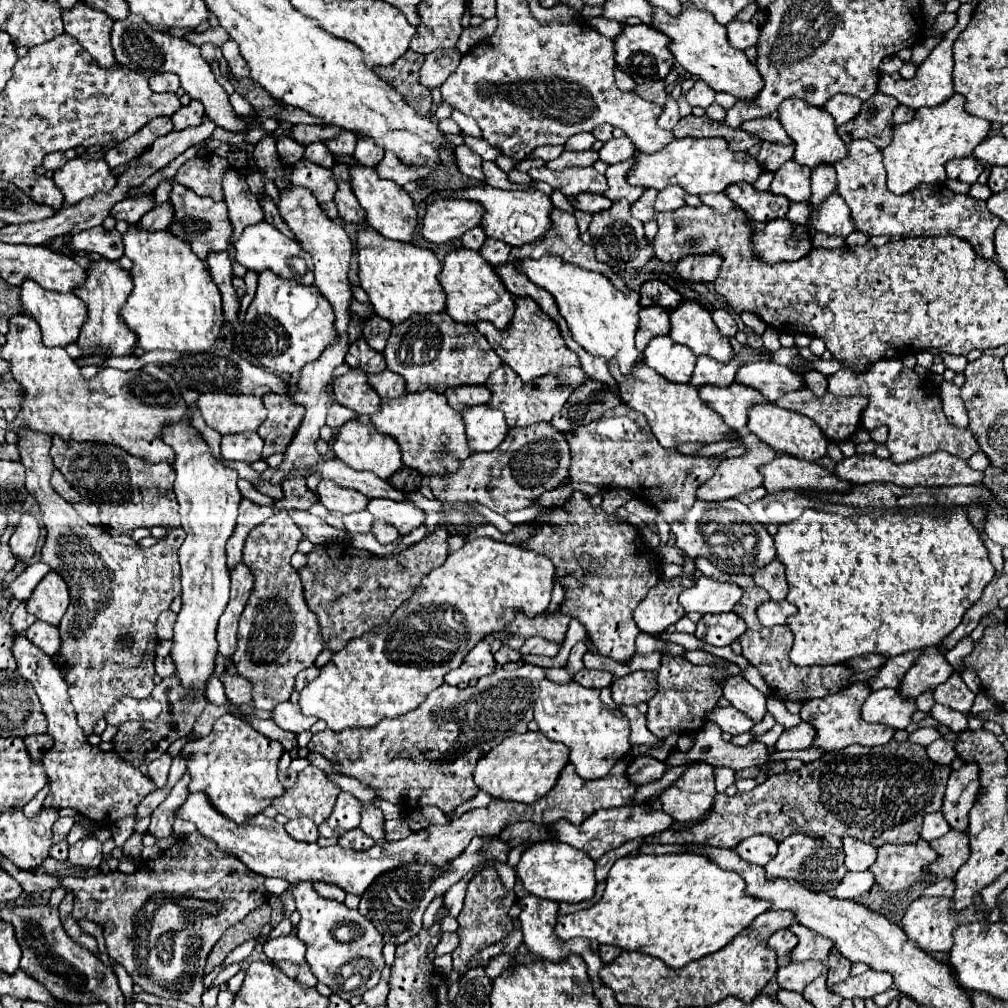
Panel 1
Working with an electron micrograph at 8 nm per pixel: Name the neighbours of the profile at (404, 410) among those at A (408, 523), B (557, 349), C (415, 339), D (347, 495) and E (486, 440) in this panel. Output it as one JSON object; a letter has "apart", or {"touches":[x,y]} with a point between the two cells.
{"A":"apart","B":"apart","C":{"touches":[426,389]},"D":"apart","E":{"touches":[465,433]}}

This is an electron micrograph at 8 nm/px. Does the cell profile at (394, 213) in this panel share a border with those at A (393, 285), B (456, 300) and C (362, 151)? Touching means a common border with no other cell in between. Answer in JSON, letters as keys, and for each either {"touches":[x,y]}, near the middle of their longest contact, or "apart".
{"A":{"touches":[386,236]},"B":"apart","C":{"touches":[365,165]}}

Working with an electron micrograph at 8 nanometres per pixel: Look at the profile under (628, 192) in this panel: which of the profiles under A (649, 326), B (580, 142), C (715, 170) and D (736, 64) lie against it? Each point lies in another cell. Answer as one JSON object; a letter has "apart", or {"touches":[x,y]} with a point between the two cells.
{"A":"apart","B":"apart","C":{"touches":[628,173]},"D":"apart"}

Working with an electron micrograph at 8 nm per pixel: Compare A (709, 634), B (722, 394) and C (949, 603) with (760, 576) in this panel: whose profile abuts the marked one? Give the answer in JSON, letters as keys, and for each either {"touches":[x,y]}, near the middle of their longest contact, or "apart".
{"A":"apart","B":"apart","C":{"touches":[785,574]}}

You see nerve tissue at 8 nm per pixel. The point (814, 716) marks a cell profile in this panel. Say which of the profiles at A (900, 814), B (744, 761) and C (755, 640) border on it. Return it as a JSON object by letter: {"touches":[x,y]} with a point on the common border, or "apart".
{"A":{"touches":[861,745]},"B":"apart","C":{"touches":[824,696]}}

